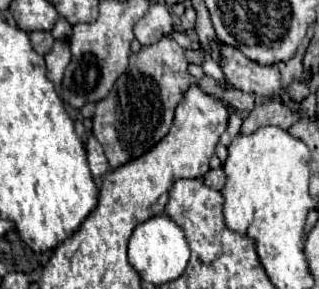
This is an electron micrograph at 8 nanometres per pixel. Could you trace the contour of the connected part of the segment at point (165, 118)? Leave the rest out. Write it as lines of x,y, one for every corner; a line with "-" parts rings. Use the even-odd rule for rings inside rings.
163,37
159,43
143,47
139,55
131,55
127,73
117,79
109,97
97,103
93,115
93,135
103,145
111,169
143,155
167,135
175,105
191,83
195,83
195,77
187,71
185,49
171,37

